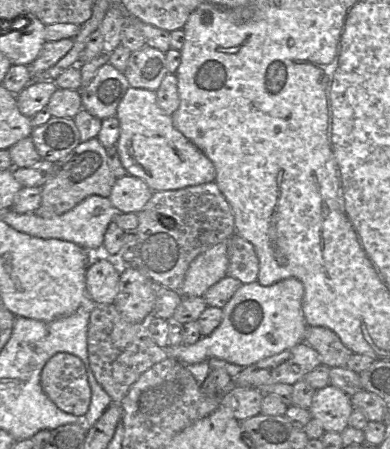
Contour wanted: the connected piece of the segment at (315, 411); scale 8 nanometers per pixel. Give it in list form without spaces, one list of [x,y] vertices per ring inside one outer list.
[[[328,385],[316,390],[309,411],[318,420],[325,432],[341,433],[349,426],[353,411],[350,396],[341,389]]]

